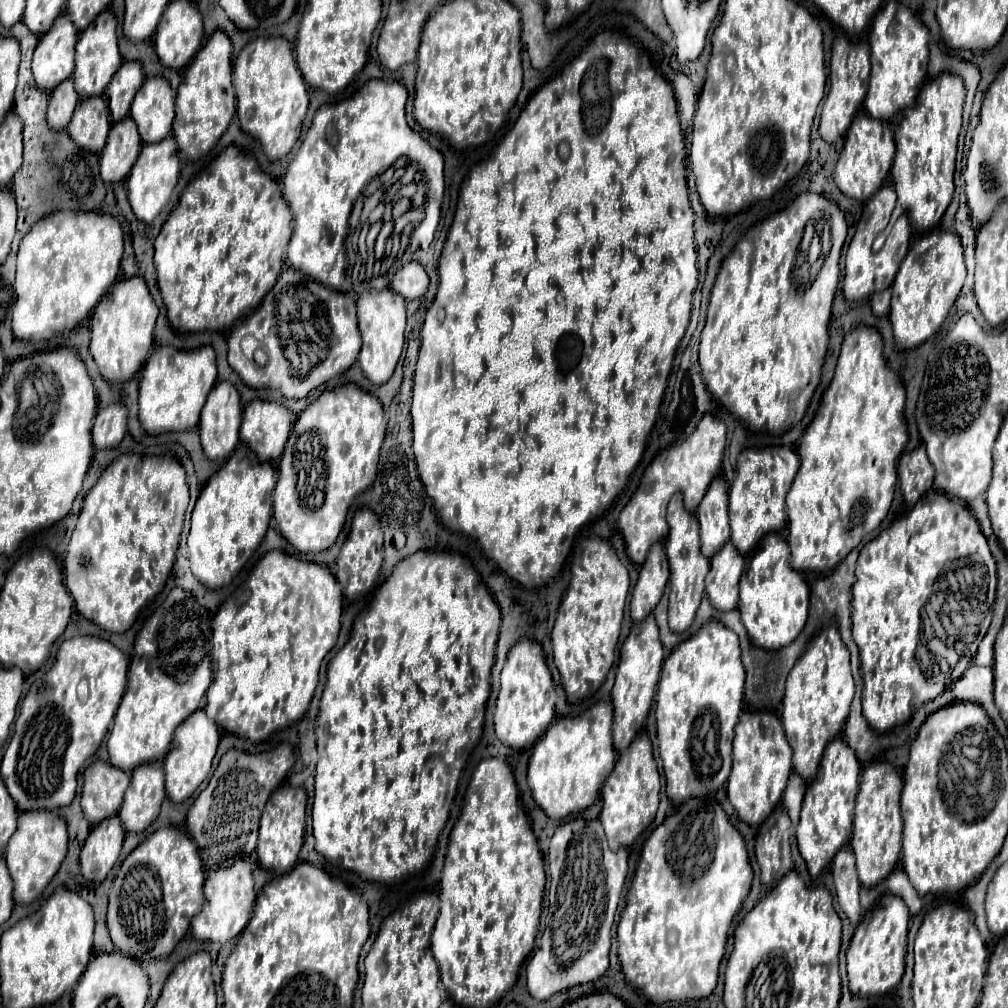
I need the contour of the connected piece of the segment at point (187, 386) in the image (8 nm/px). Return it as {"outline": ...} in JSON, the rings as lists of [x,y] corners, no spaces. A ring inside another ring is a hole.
{"outline":[[[158,346],[146,360],[140,376],[138,420],[150,436],[166,432],[188,432],[198,426],[200,410],[216,384],[216,354],[210,346],[194,352],[180,352],[172,346]]]}

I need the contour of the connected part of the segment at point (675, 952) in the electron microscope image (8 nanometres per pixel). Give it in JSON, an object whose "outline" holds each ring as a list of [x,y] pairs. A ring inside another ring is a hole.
{"outline":[[[702,798],[690,800],[690,802],[682,804],[646,840],[646,844],[642,848],[642,856],[640,856],[638,866],[636,866],[636,874],[634,874],[632,886],[628,890],[628,900],[626,900],[624,912],[622,912],[620,922],[618,922],[618,958],[620,958],[620,966],[622,966],[626,982],[630,986],[634,986],[652,1004],[682,1006],[688,1000],[708,998],[716,990],[716,984],[718,984],[718,970],[720,970],[720,962],[722,962],[724,952],[726,952],[726,942],[728,942],[728,936],[730,936],[730,926],[732,926],[736,914],[742,910],[742,904],[744,904],[750,888],[752,888],[752,868],[750,868],[746,844],[744,844],[740,832],[726,818],[722,806],[718,802],[708,802],[708,800],[702,800]]]}

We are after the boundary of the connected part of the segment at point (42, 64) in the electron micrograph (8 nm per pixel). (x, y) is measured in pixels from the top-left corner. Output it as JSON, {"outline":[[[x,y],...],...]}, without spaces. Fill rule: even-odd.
{"outline":[[[60,14],[54,26],[40,38],[36,46],[32,72],[38,88],[52,92],[58,84],[72,76],[76,40],[76,26],[70,22],[68,14]]]}

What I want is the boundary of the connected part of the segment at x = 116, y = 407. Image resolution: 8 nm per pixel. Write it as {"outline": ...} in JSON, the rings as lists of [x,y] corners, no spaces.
{"outline":[[[112,404],[98,410],[92,424],[92,444],[96,450],[116,448],[126,434],[128,410],[124,404]]]}

